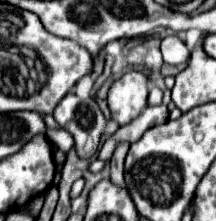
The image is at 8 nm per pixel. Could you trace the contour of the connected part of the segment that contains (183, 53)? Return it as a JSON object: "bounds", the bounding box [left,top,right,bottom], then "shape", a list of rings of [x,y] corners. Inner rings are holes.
{"bounds":[160,36,190,64],"shape":[[[166,36],[160,44],[160,50],[166,64],[182,64],[190,58],[190,50],[178,36]]]}

